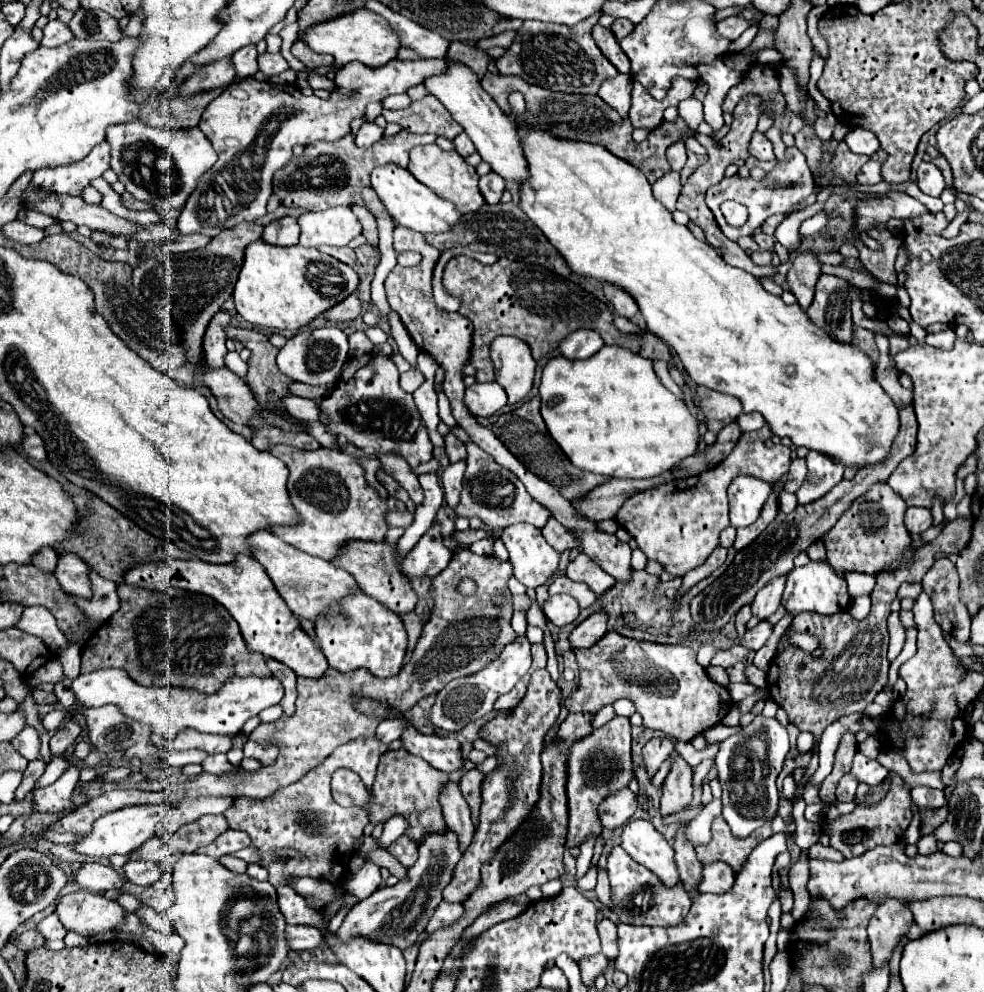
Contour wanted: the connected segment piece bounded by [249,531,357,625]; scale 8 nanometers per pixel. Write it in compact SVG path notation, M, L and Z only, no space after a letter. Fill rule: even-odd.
M271 531L253 533L253 537L249 537L249 543L253 547L253 557L265 567L267 575L275 583L279 595L285 599L287 607L297 617L305 617L307 621L313 621L313 625L317 623L317 617L323 615L333 603L337 603L337 601L341 601L341 597L347 597L349 593L357 591L357 583L351 573L281 541Z

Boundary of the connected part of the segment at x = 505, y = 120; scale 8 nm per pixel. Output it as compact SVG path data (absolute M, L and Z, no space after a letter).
M453 61L443 75L425 79L425 87L463 127L477 153L495 173L517 185L529 179L521 183L521 209L565 257L569 267L577 275L615 283L629 291L647 321L647 329L675 349L685 371L697 385L737 397L743 413L761 413L775 437L789 437L795 447L825 453L843 467L863 469L887 459L899 431L899 409L875 381L873 361L855 345L827 337L821 327L809 321L797 303L785 305L781 297L767 293L757 277L727 265L711 245L697 241L685 225L677 225L671 211L653 197L651 183L643 171L615 157L601 145L561 141L549 133L527 127L519 127L517 133L517 125L513 125L511 117L505 117L489 93L485 93L477 75L457 61Z

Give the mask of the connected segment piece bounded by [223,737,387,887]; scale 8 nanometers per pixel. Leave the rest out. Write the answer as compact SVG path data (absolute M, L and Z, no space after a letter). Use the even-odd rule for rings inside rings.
M359 737L357 741L349 741L333 751L319 767L311 769L297 783L279 789L267 799L249 799L237 797L235 803L223 813L229 827L235 831L245 831L251 837L251 847L255 847L259 855L259 865L269 871L269 883L273 887L291 885L297 877L311 877L315 881L325 881L337 885L347 875L347 863L355 853L355 843L363 835L365 825L369 823L367 811L361 807L341 807L331 797L331 775L339 767L347 767L355 771L365 787L373 785L379 757L387 751L387 745L381 745L377 737ZM279 847L291 847L299 855L297 859L275 861L271 853Z

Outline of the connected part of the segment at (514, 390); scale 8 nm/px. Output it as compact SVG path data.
M497 337L491 345L495 363L495 381L507 391L509 405L519 403L533 387L537 363L531 357L529 345L517 337Z

